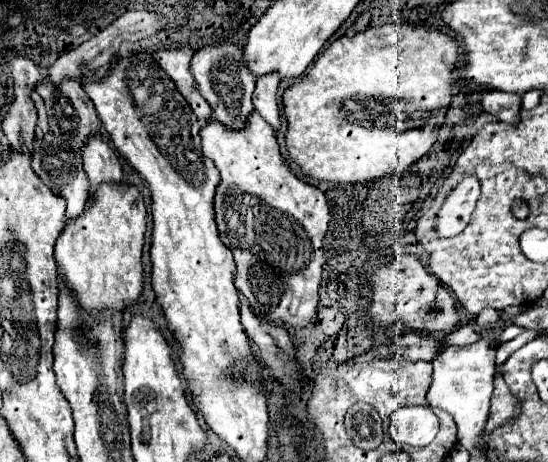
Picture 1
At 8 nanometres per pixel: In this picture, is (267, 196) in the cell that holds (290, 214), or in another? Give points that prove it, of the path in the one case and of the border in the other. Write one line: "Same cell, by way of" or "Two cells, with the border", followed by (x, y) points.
Same cell, by way of (283, 203)

